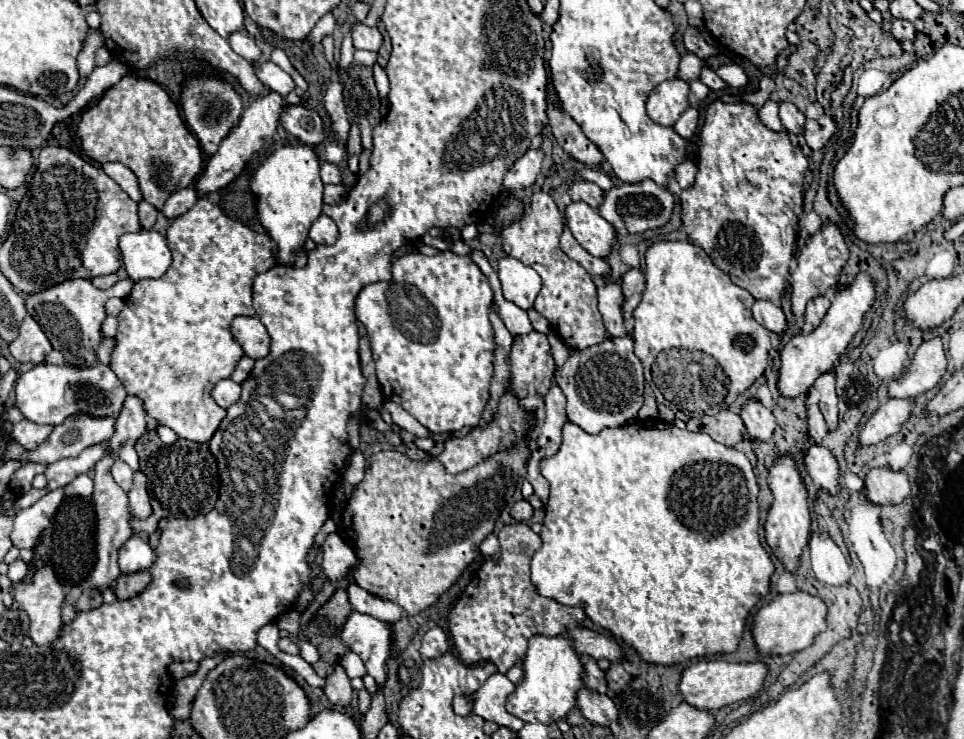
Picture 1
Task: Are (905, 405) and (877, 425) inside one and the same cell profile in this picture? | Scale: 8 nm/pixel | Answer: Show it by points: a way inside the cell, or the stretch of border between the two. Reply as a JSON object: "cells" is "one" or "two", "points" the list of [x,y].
{"cells":"one","points":[[893,417]]}

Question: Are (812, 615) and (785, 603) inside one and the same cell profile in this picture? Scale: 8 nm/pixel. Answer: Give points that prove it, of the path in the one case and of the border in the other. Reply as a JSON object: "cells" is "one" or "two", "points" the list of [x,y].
{"cells":"one","points":[[799,613]]}

